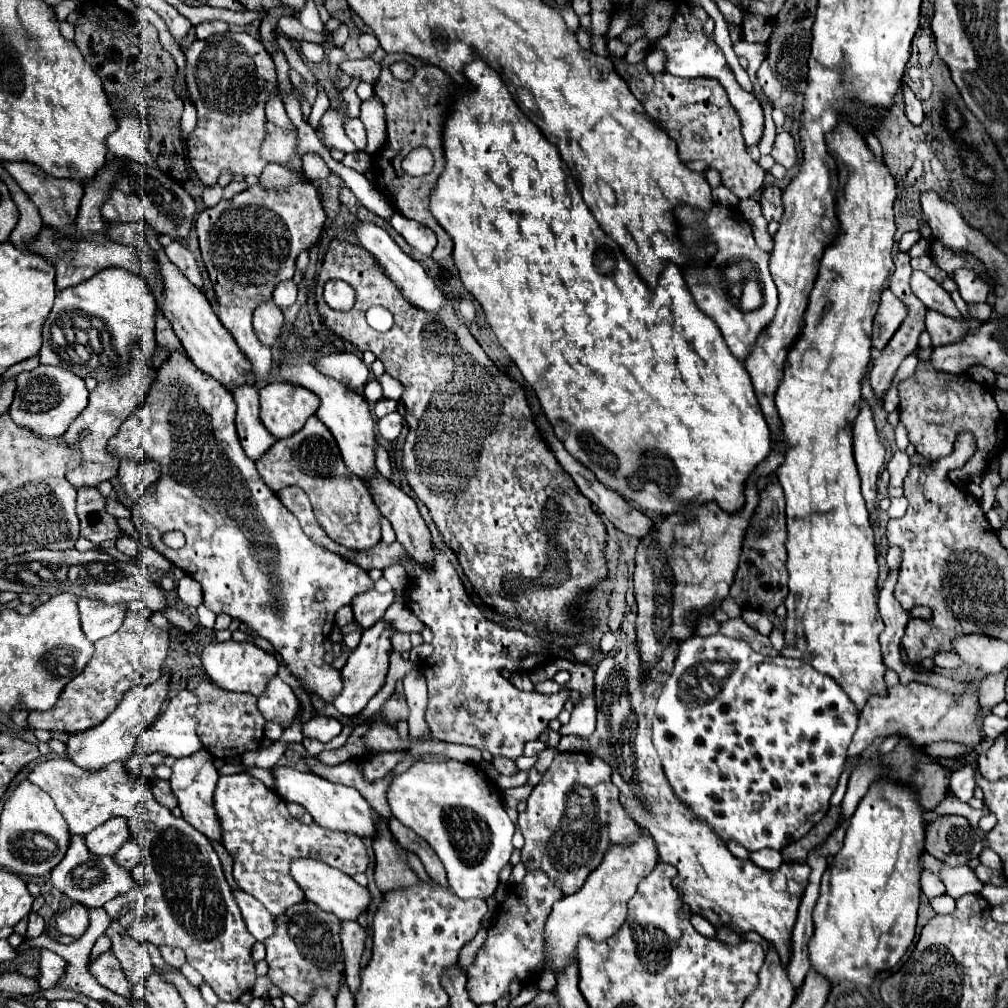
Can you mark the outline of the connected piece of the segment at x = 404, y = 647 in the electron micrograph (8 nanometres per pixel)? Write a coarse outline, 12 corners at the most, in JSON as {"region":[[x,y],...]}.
{"region":[[395,631],[391,637],[393,651],[411,649],[409,635]]}

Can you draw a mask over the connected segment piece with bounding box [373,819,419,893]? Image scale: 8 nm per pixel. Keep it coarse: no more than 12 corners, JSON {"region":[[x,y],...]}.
{"region":[[377,819],[375,883],[381,893],[415,885],[407,851]]}

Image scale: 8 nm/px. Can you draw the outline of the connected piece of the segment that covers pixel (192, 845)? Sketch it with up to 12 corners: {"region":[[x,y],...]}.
{"region":[[123,763],[27,779],[71,833],[125,817],[143,847],[129,937],[181,947],[221,1001],[255,983],[241,911],[203,833]]}

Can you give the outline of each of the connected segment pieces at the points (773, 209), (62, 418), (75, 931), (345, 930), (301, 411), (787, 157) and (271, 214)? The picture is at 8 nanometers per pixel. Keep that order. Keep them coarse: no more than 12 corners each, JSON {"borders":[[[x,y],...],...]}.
{"borders":[[[773,183],[761,189],[763,217],[779,221],[783,215],[781,189]],[[61,367],[19,373],[9,415],[41,437],[63,435],[89,403]],[[81,903],[57,913],[63,917],[63,935],[73,935],[75,939],[89,927],[87,907]],[[341,921],[345,979],[355,995],[365,929],[357,921]],[[261,387],[261,423],[275,439],[297,433],[319,407],[311,391]],[[787,131],[777,133],[771,157],[793,167],[797,149]],[[311,183],[253,185],[197,217],[219,321],[271,375],[253,309],[293,277],[325,213]]]}

